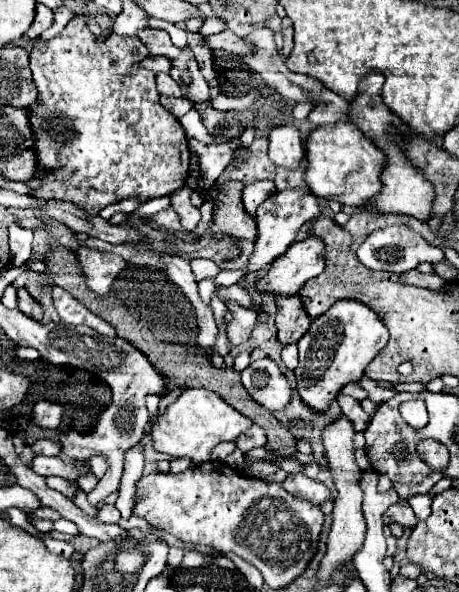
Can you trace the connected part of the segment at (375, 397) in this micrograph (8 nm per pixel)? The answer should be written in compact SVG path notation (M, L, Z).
M365 374L358 381L358 384L368 393L369 398L378 405L391 399L397 394L397 391L389 388L382 388L376 381L371 380Z

